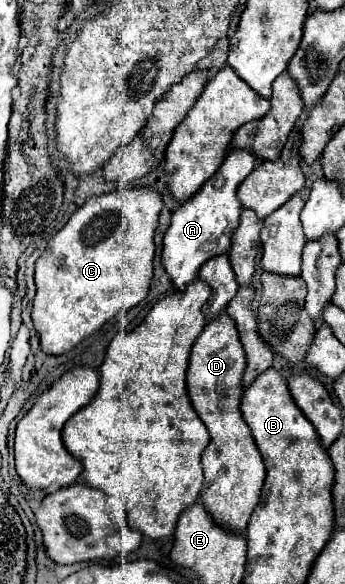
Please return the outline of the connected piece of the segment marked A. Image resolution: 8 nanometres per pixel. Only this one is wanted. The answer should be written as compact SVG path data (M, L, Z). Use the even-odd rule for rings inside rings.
M229 151L225 157L225 163L215 171L207 183L185 203L181 203L173 217L171 225L163 237L163 267L171 275L171 281L179 291L185 291L185 287L197 279L199 269L205 261L209 261L215 255L227 253L231 247L231 235L239 225L241 215L241 201L237 197L237 187L241 181L255 169L255 155L251 151Z

